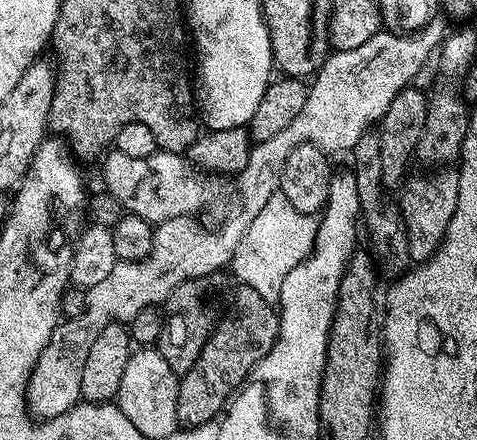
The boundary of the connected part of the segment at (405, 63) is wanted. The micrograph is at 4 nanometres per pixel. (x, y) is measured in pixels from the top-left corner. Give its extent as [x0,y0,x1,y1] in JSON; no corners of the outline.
[26,16,448,420]

